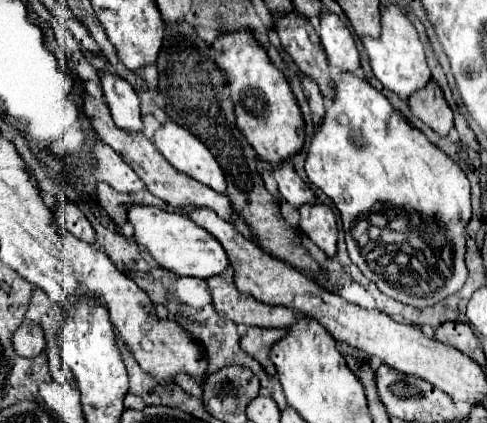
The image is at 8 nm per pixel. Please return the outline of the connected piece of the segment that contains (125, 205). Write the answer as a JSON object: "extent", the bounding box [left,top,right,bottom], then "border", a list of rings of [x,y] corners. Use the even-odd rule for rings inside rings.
{"extent":[98,182,166,226],"border":[[[104,182],[98,184],[98,198],[100,198],[100,206],[108,212],[108,216],[118,226],[128,222],[128,208],[134,204],[166,208],[166,204],[160,198],[154,198],[148,190],[144,190],[140,194],[120,194],[120,192],[114,192],[110,186],[106,186]]]}

